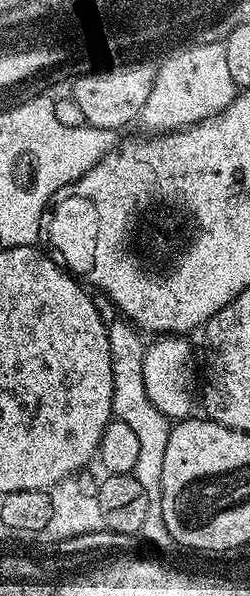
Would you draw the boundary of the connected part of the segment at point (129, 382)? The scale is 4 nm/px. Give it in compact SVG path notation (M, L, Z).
M125 319L111 320L108 325L108 339L110 340L110 354L112 355L112 373L114 387L112 391L112 407L117 420L128 423L132 432L140 438L140 455L136 459L136 467L132 476L144 487L148 496L149 509L141 536L154 543L169 542L169 533L163 521L162 505L162 476L164 475L164 450L168 447L168 435L172 428L171 418L165 417L153 399L142 376L144 375L144 355L146 345L143 334L133 321Z

